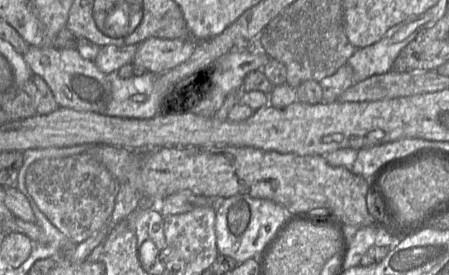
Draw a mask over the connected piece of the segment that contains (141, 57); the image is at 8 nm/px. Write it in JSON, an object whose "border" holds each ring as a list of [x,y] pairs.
{"border":[[[148,38],[138,44],[131,64],[158,75],[187,61],[195,46],[194,40]]]}

